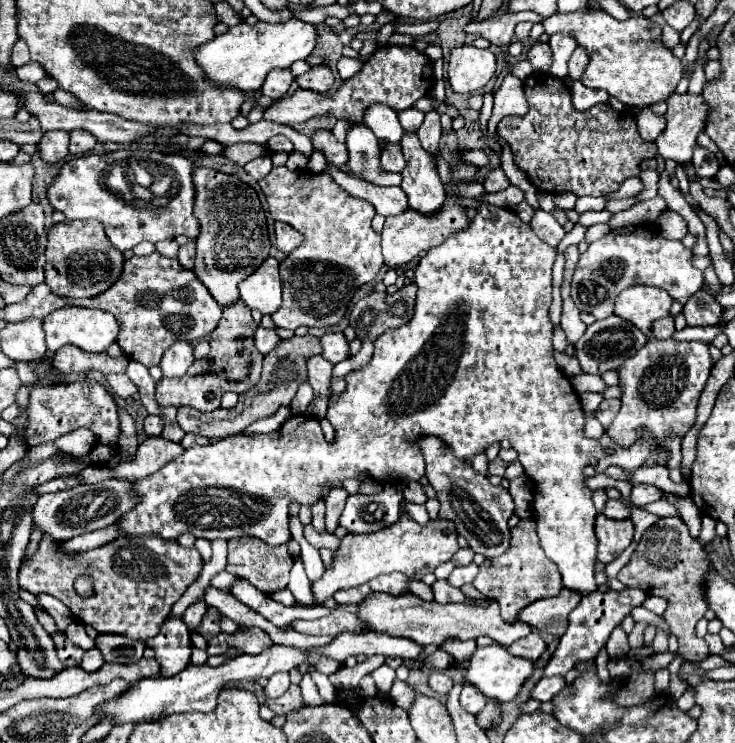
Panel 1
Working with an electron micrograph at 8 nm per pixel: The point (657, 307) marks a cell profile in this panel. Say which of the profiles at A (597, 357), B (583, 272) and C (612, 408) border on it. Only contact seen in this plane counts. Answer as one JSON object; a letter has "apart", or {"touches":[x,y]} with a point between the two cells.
{"A":{"touches":[632,323]},"B":{"touches":[645,285]},"C":"apart"}

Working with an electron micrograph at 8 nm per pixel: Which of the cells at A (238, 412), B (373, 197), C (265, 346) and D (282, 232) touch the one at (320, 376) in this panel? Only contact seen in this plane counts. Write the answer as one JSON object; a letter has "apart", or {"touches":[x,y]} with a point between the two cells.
{"A":{"touches":[304,365]},"B":"apart","C":"apart","D":"apart"}

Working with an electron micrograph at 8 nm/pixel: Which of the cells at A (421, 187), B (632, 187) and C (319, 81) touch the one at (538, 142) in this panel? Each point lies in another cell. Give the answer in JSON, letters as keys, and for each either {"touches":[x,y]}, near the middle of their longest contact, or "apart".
{"A":"apart","B":{"touches":[620,185]},"C":"apart"}

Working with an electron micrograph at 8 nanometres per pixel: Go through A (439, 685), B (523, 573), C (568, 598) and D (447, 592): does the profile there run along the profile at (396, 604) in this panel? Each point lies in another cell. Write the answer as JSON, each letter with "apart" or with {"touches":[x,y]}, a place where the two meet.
{"A":"apart","B":{"touches":[499,610]},"C":{"touches":[526,623]},"D":{"touches":[450,603]}}

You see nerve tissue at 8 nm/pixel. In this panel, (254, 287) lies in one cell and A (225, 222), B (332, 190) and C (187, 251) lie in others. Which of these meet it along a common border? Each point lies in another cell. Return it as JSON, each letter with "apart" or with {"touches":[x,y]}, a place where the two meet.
{"A":{"touches":[249,275]},"B":{"touches":[280,289]},"C":"apart"}

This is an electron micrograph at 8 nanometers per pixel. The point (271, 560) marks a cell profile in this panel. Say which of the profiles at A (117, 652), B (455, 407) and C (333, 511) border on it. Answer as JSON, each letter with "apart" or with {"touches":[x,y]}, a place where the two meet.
{"A":"apart","B":{"touches":[256,538]},"C":"apart"}

